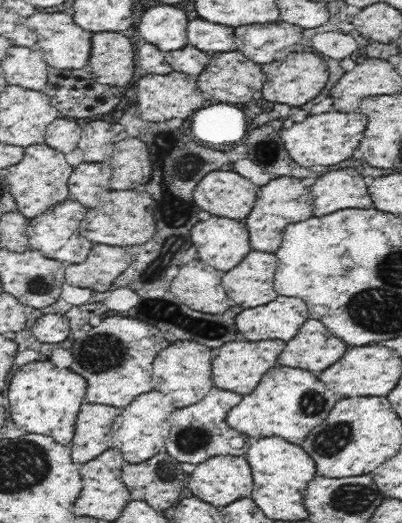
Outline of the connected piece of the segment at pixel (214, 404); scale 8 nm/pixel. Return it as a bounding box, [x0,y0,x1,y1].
[164,388,253,463]

